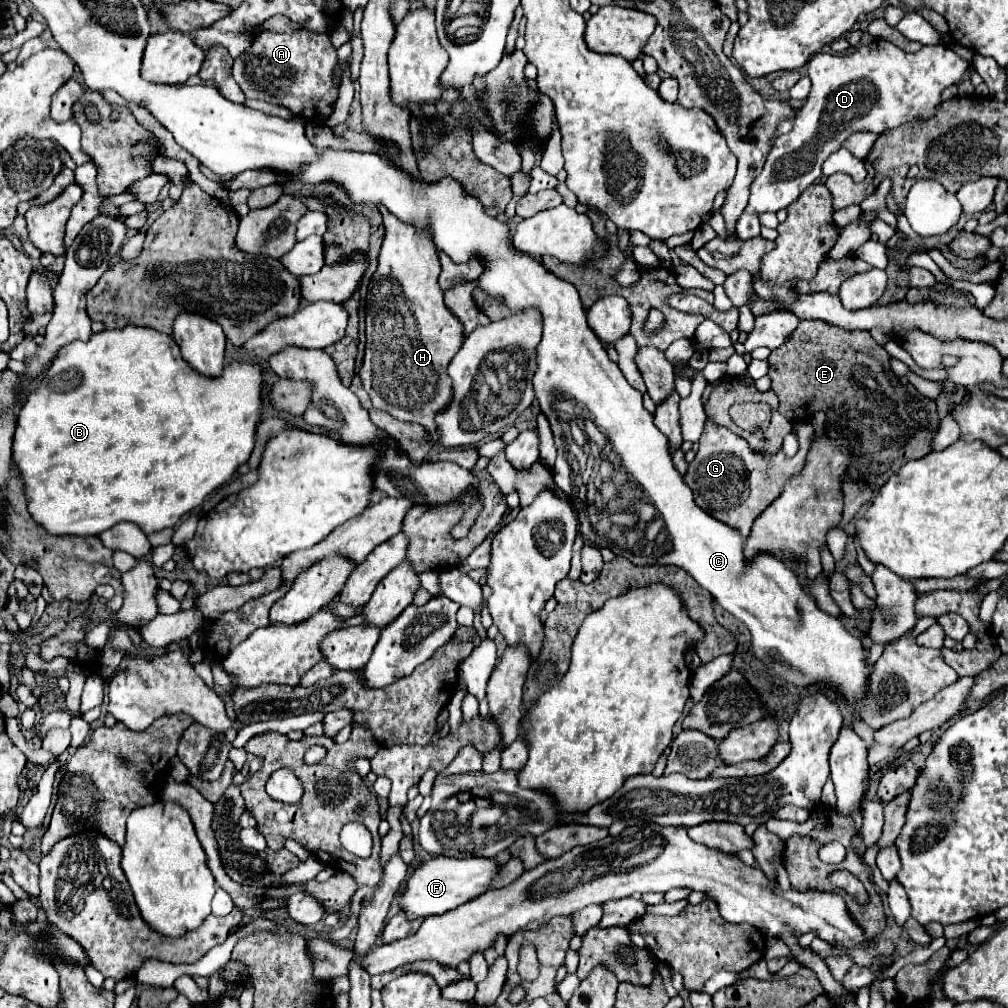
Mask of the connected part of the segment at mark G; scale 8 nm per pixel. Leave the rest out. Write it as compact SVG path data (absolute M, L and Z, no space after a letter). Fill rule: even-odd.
M707 418L703 426L703 434L699 438L699 450L695 458L689 462L683 480L693 490L695 504L699 508L703 508L713 518L727 522L727 526L737 528L741 532L741 538L745 540L749 536L755 518L781 494L785 480L789 476L795 476L805 464L805 456L813 432L815 430L809 422L795 422L793 434L799 440L799 450L793 458L787 458L783 450L779 450L777 454L757 454L755 450L749 448L749 444L741 436L733 434L725 426L717 426ZM747 486L749 486L749 494L747 494Z

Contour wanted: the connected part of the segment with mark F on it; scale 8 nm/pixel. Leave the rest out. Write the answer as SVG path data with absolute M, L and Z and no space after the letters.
M433 856L431 860L419 864L415 872L405 882L405 888L399 896L399 908L407 920L439 916L457 906L477 898L479 894L491 888L493 878L497 876L499 864L491 858L447 858L447 856Z

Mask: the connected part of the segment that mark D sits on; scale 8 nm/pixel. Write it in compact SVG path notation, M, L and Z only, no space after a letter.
M873 40L871 44L857 48L853 54L837 56L819 52L809 60L809 78L811 78L811 94L803 108L799 108L797 118L793 122L793 130L789 134L781 134L763 166L763 172L753 180L749 190L749 202L745 212L779 212L787 208L791 202L799 198L805 186L811 186L817 178L821 178L821 164L825 158L841 148L841 142L857 130L869 132L885 132L897 128L899 124L929 118L933 116L933 108L941 104L941 90L961 82L969 70L969 62L951 52L947 46L923 46L919 52L911 54L887 40Z

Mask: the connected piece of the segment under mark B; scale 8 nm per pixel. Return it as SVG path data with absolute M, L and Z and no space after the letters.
M127 324L125 328L103 330L103 332L91 334L87 342L73 342L65 346L53 360L41 384L29 394L25 406L21 408L17 416L17 428L15 428L15 438L13 438L13 462L23 480L27 510L31 518L41 528L45 528L47 534L53 534L53 536L65 536L65 534L99 536L103 530L109 530L111 526L123 520L137 524L145 534L153 534L163 528L173 528L183 514L201 506L201 502L213 490L217 490L219 486L231 480L237 466L249 460L253 442L255 442L255 426L257 426L259 410L261 410L261 382L263 382L263 372L259 364L255 362L247 362L247 364L233 362L223 370L219 378L203 378L195 370L185 366L177 350L177 344L171 336L161 334L147 326Z

